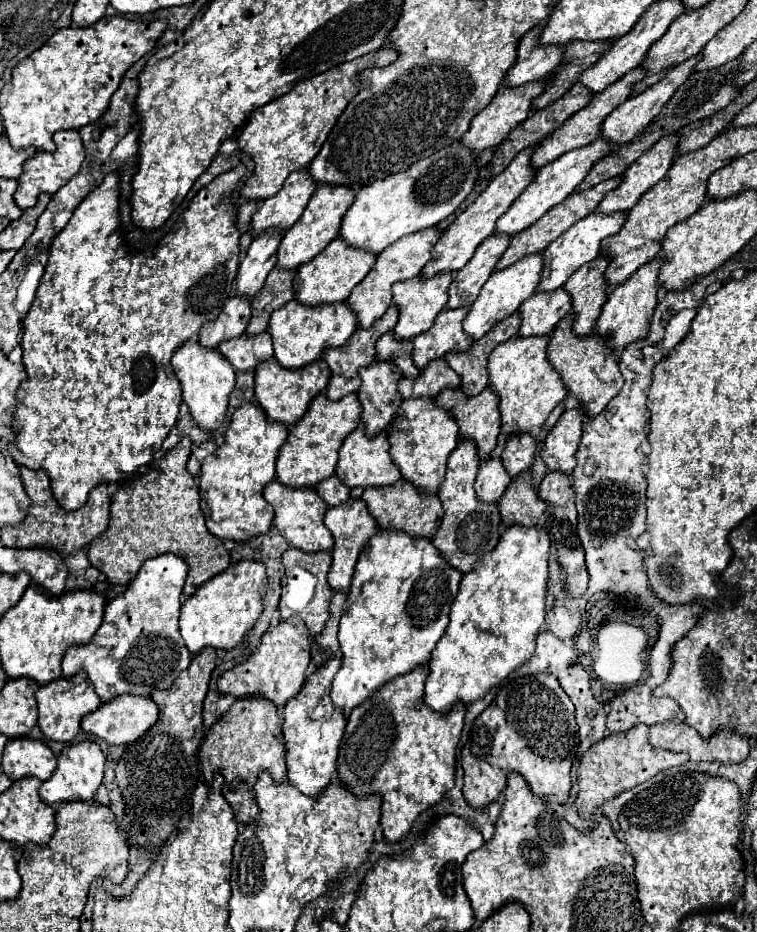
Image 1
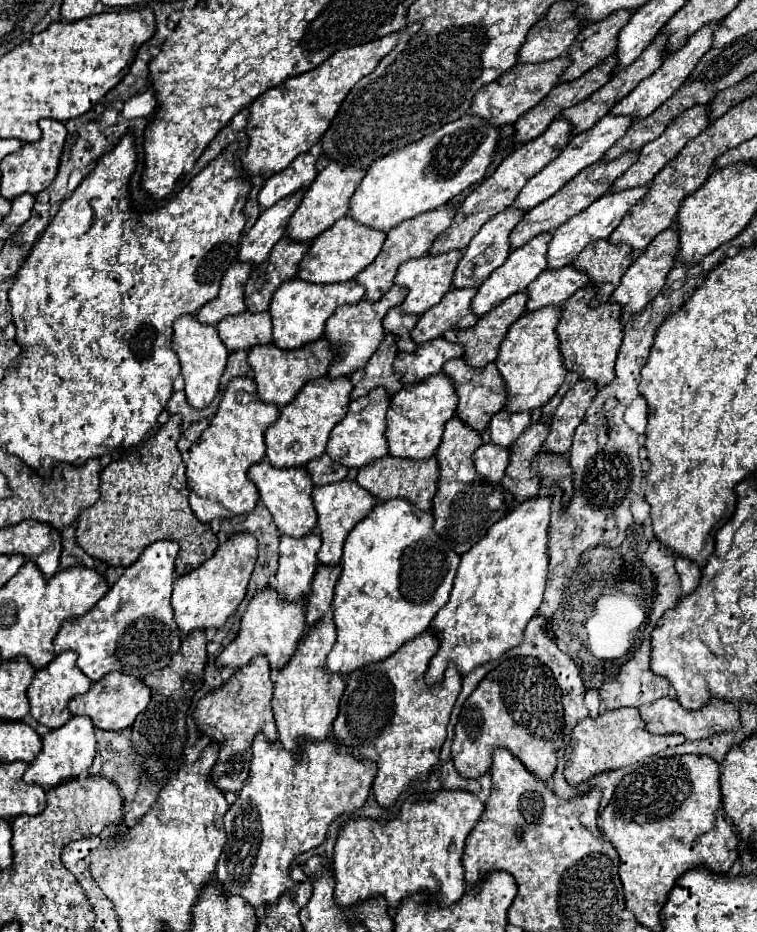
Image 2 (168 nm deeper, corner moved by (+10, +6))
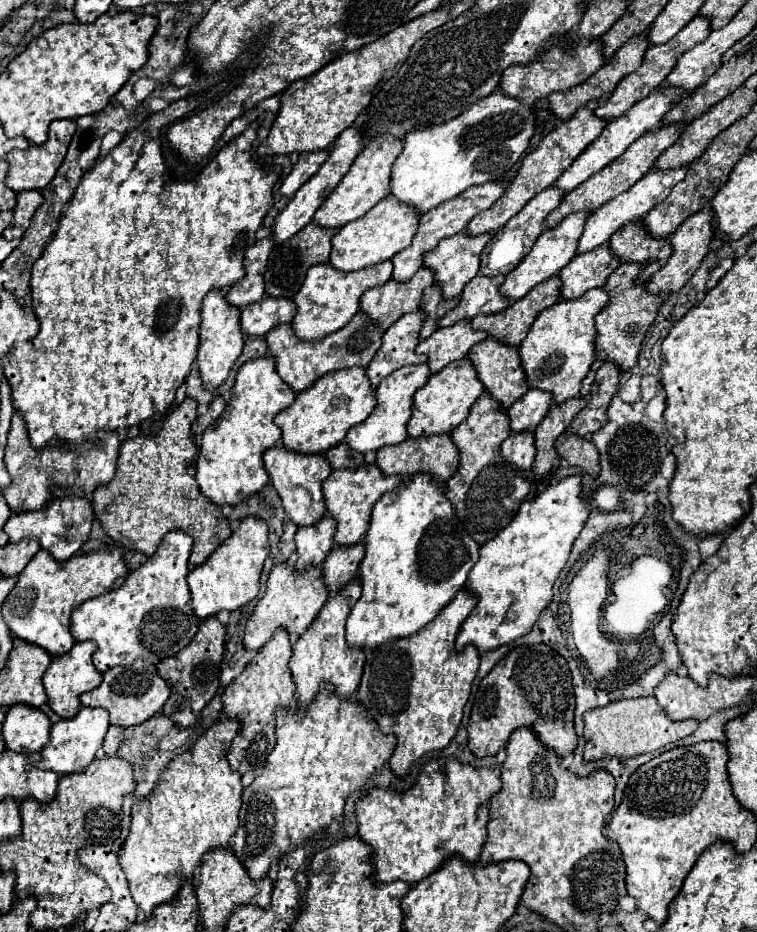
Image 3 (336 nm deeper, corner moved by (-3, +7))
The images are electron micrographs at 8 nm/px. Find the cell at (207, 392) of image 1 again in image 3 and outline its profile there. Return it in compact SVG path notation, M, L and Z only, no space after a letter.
M210 291L202 303L200 315L200 347L198 347L198 371L206 391L216 391L230 375L232 365L240 357L244 347L244 335L240 331L240 311L226 303L222 291Z

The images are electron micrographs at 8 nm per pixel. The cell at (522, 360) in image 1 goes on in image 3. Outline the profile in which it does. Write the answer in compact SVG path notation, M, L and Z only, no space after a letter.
M590 289L578 299L560 301L544 309L530 327L530 333L520 343L522 369L530 387L552 393L554 403L564 403L566 399L578 397L580 381L586 377L594 361L594 317L606 305L608 295L604 289Z

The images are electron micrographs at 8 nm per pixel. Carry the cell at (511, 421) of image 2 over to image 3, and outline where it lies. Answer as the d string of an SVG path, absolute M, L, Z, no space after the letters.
M530 389L522 399L518 399L510 409L510 429L512 433L524 433L524 431L534 431L536 425L544 419L552 405L552 397L546 391Z

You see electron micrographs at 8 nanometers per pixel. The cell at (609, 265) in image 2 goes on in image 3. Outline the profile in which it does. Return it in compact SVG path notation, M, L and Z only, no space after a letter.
M636 221L636 225L626 225L626 229L614 233L608 241L608 249L620 263L642 265L638 275L642 283L646 283L660 267L664 267L672 253L670 243L666 239L652 239L644 231L642 221Z

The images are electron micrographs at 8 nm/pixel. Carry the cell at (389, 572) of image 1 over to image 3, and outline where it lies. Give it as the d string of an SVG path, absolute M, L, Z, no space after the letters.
M414 475L408 483L402 483L398 485L394 491L388 491L372 509L372 519L370 519L370 527L366 531L366 537L364 537L364 559L360 563L360 569L358 569L358 579L360 579L360 585L362 585L362 597L356 601L356 605L352 607L350 615L348 615L348 621L346 621L346 641L348 641L348 647L350 649L376 649L384 643L390 643L390 641L396 641L396 639L404 639L404 637L410 637L414 633L418 633L420 629L424 629L428 623L434 621L434 617L456 597L458 591L462 591L466 579L468 579L468 573L470 569L476 565L478 561L478 543L462 529L462 523L458 521L456 513L452 517L452 505L450 501L446 499L444 491L440 491L440 485L434 485L430 475Z

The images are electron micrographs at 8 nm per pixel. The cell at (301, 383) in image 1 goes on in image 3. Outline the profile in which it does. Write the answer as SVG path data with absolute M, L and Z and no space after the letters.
M356 313L356 317L350 319L346 327L326 335L320 341L300 341L290 325L280 325L278 329L266 333L266 345L268 345L268 355L274 359L276 371L282 377L282 381L290 385L296 393L300 393L312 387L316 379L320 379L330 371L338 371L346 367L366 367L382 345L382 333L384 331L374 327L374 323L370 323L370 319L364 313Z

